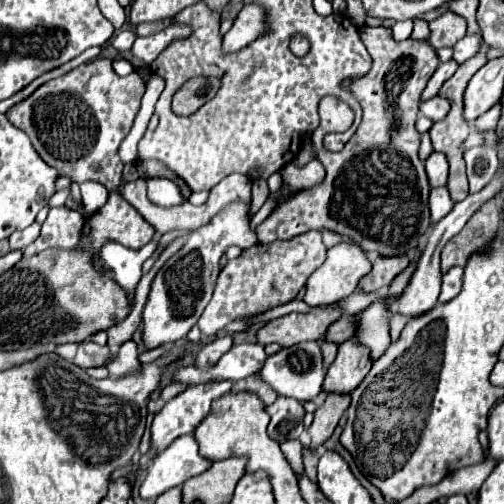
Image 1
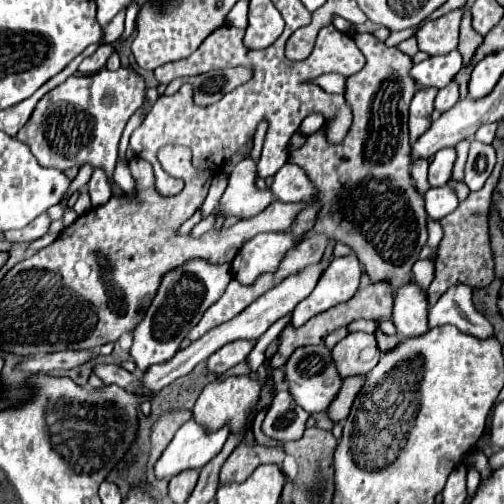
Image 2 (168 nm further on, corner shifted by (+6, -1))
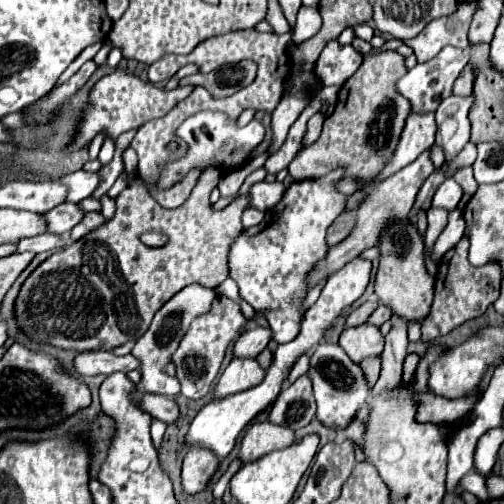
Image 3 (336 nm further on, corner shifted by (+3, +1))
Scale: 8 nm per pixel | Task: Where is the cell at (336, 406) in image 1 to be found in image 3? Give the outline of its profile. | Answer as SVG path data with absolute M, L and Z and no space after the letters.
M366 357L366 359L360 363L364 375L368 377L368 385L370 385L370 387L374 387L374 383L376 383L376 379L378 379L378 375L380 375L380 363L382 363L380 357Z

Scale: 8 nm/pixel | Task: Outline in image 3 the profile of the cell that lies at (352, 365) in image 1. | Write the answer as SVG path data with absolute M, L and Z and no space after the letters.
M362 323L358 327L346 327L340 335L340 347L348 353L354 363L364 357L380 355L384 349L384 335L372 323Z

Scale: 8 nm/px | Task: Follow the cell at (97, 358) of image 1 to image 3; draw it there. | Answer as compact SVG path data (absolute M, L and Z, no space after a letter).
M142 393L140 407L150 413L154 419L164 421L166 425L174 423L178 419L178 405L172 397L162 397L162 395L152 395L152 393Z

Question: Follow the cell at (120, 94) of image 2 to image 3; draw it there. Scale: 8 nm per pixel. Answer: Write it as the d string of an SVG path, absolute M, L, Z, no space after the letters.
M126 61L120 63L118 71L102 77L92 87L92 91L90 91L90 105L86 107L84 121L80 125L80 133L78 133L76 141L74 141L74 145L68 147L68 151L76 151L76 149L88 145L96 137L98 131L108 131L108 137L116 139L120 133L124 133L128 129L138 129L144 123L166 115L180 99L186 99L194 91L194 85L176 87L172 91L160 89L160 87L156 87L152 83L144 83L142 79L138 79L134 75L128 75L124 71L124 67L126 67Z

